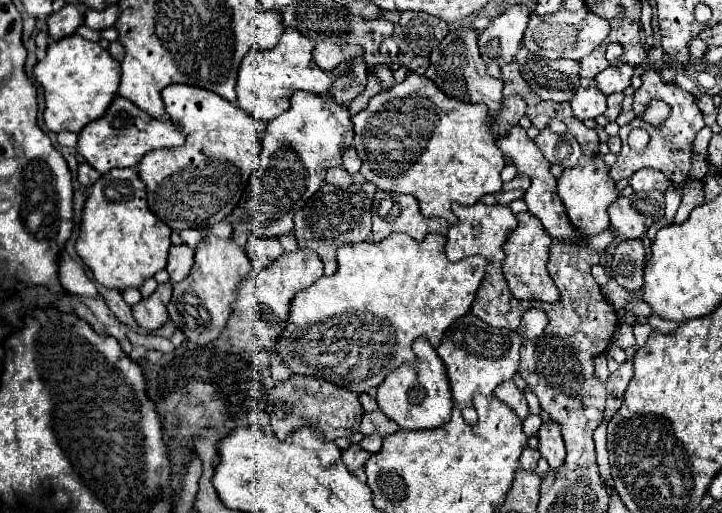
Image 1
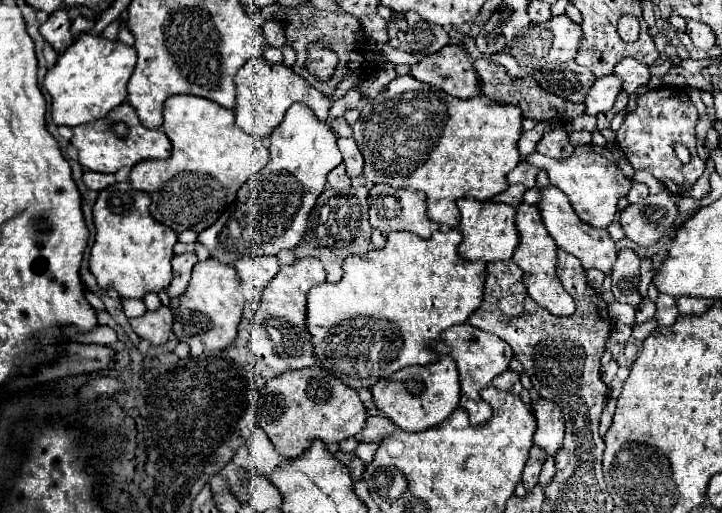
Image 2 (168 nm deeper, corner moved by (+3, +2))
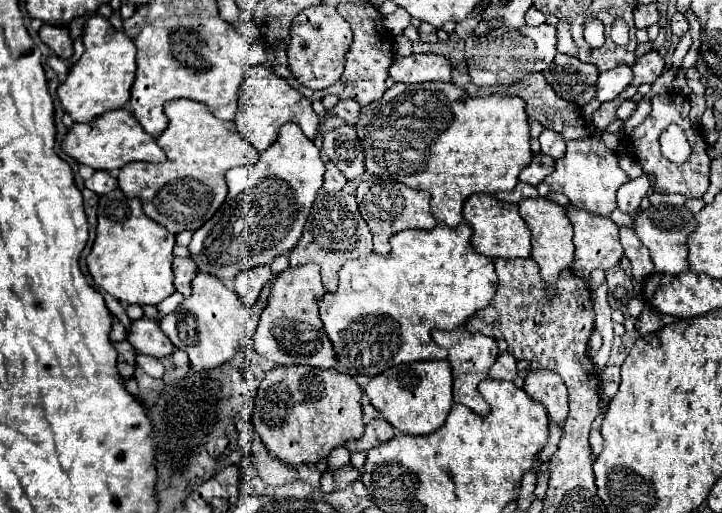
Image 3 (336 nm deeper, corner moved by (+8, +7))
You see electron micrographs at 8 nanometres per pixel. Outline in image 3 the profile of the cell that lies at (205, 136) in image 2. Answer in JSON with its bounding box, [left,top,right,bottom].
[117,98,261,234]

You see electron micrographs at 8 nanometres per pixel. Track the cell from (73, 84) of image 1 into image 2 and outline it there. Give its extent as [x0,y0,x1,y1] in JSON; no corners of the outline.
[44,35,136,127]

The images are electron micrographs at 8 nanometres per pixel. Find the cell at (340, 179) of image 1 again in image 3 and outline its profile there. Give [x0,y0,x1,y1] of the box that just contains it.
[323,160,347,192]

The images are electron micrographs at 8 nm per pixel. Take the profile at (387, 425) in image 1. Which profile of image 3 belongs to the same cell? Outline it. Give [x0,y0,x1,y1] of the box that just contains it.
[345,418,395,452]

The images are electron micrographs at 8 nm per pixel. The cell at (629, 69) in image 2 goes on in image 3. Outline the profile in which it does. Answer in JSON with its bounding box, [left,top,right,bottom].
[631,50,665,86]

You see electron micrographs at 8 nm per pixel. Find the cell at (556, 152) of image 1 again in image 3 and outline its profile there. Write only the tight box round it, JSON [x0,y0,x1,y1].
[539,128,565,158]

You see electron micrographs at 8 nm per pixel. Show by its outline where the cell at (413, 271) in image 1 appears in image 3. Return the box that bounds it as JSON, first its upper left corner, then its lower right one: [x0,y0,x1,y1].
[319,222,497,376]

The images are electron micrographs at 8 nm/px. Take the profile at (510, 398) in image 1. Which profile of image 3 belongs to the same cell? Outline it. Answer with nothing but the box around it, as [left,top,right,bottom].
[489,352,517,380]

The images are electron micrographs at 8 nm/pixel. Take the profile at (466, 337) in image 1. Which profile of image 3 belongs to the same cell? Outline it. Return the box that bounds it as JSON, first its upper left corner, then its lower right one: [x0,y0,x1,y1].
[433,328,499,416]

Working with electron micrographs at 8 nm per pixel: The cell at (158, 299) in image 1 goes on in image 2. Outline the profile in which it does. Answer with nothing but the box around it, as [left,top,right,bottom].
[130,307,172,345]

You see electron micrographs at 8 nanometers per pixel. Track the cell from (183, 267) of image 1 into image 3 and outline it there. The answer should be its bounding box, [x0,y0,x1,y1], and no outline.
[173,258,197,296]

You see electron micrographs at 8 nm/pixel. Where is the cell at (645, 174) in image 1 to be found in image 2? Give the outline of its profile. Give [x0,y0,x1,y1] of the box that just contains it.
[628,183,648,203]

